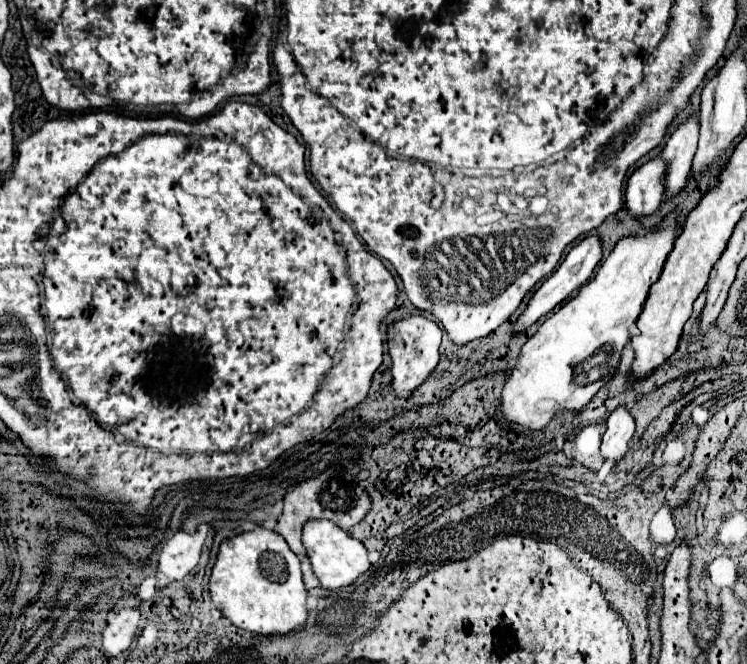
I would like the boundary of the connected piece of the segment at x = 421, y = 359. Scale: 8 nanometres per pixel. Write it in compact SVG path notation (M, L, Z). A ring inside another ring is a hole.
M413 313L409 317L397 319L391 325L387 325L387 347L389 347L389 355L393 359L393 389L397 395L411 395L415 387L419 387L429 373L433 371L433 367L439 361L439 345L441 345L441 327L427 319L423 313Z

